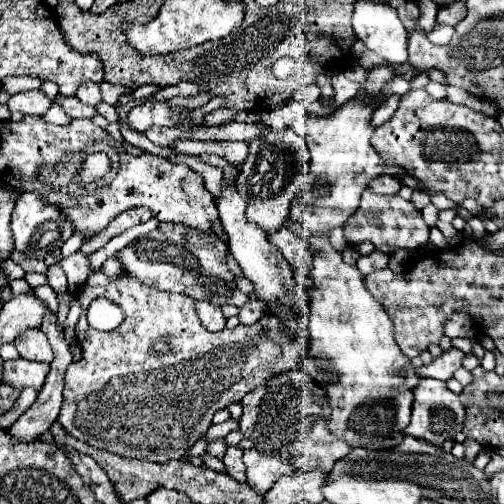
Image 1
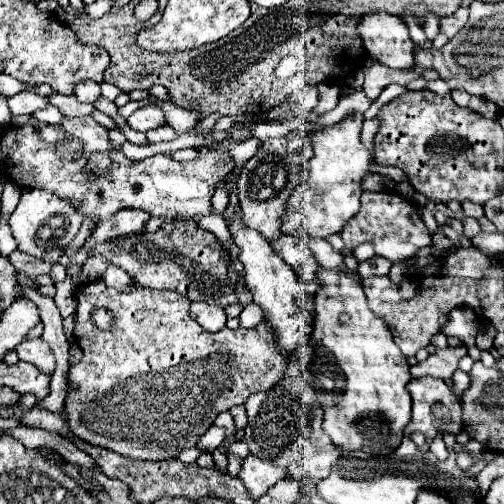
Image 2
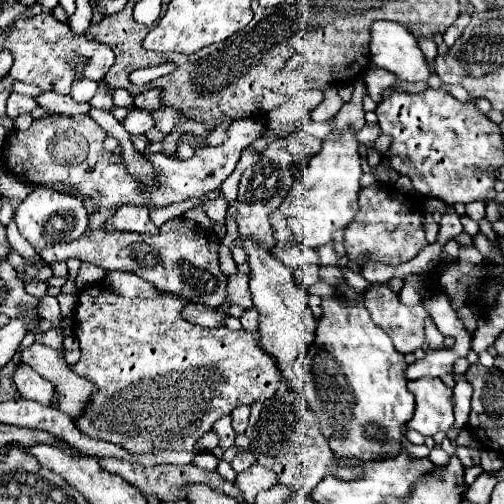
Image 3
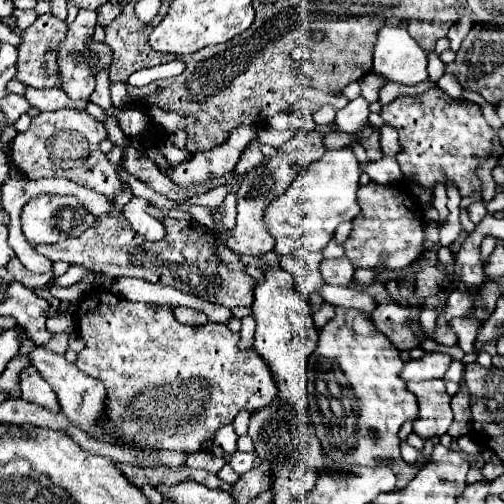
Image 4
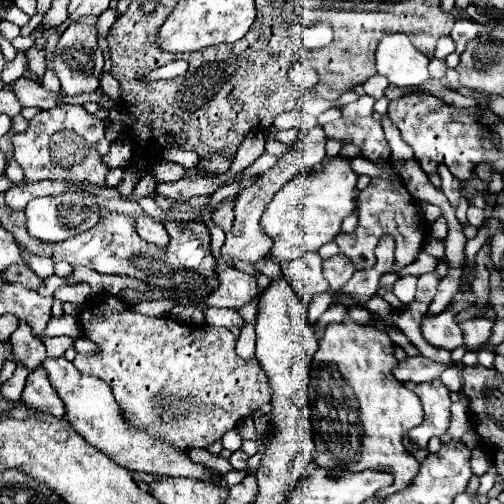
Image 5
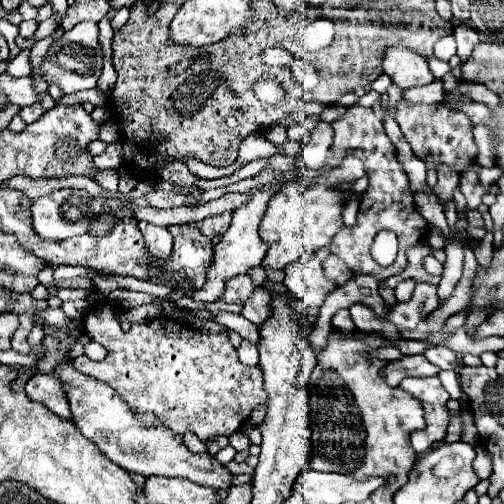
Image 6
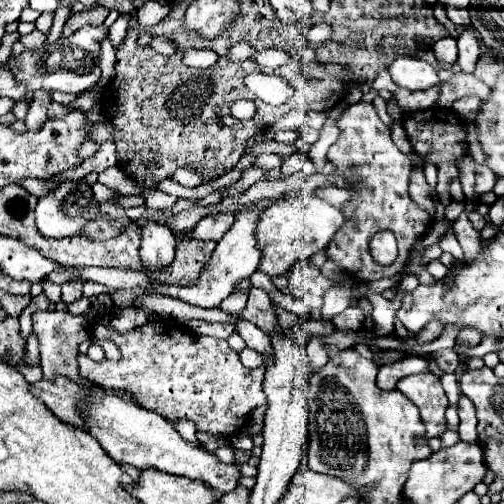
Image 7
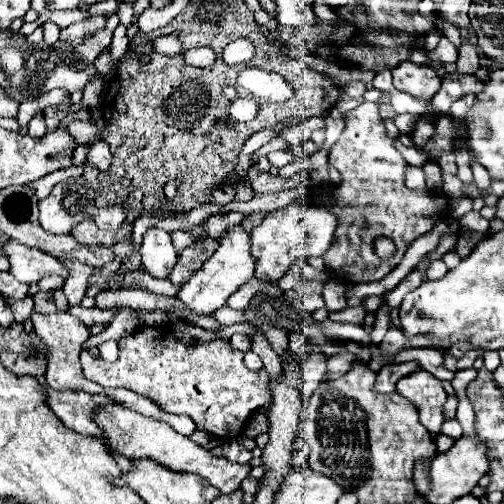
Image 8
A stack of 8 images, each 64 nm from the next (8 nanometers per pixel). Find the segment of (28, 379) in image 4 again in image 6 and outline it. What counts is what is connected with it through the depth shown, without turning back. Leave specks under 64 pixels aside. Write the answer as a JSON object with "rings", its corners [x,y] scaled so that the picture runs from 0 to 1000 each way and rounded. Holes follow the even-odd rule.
{"rings":[[[71,742],[52,758],[52,782],[56,790],[87,802],[99,810],[111,825],[127,833],[143,833],[139,802],[127,778],[127,766],[111,742]]]}

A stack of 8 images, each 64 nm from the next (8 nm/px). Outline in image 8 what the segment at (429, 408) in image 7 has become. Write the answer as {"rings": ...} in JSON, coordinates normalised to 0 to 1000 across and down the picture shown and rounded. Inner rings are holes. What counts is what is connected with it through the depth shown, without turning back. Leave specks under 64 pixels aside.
{"rings":[[[825,734],[786,762],[786,778],[810,790],[833,817],[833,837],[853,857],[873,857],[877,845],[877,806],[885,798],[885,778],[877,758],[849,742],[845,734]]]}

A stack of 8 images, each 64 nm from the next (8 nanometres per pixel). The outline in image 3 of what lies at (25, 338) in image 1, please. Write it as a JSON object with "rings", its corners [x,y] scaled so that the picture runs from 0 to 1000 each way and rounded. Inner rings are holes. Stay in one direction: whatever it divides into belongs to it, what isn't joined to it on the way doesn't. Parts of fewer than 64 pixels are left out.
{"rings":[[[63,683],[44,698],[44,718],[60,722],[83,750],[107,762],[115,810],[143,833],[155,833],[190,782],[190,762],[151,742],[115,694],[87,683]]]}

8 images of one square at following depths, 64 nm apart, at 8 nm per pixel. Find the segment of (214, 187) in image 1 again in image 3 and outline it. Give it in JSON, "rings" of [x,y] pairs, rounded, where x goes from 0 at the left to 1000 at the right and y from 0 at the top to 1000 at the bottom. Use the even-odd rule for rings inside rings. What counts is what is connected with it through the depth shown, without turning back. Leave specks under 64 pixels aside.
{"rings":[[[442,387],[425,397],[413,397],[399,409],[401,417],[411,425],[417,437],[429,444],[429,460],[425,462],[431,466],[435,480],[440,478],[450,460],[446,444],[450,411],[452,403]]]}

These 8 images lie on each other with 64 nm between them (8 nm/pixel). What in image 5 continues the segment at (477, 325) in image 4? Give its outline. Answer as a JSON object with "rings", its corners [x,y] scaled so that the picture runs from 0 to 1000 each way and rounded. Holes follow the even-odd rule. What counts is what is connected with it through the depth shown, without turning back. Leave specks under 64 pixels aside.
{"rings":[[[933,631],[933,635],[917,639],[913,651],[921,655],[925,687],[940,690],[940,687],[964,679],[976,663],[976,647],[980,647],[980,631]]]}

